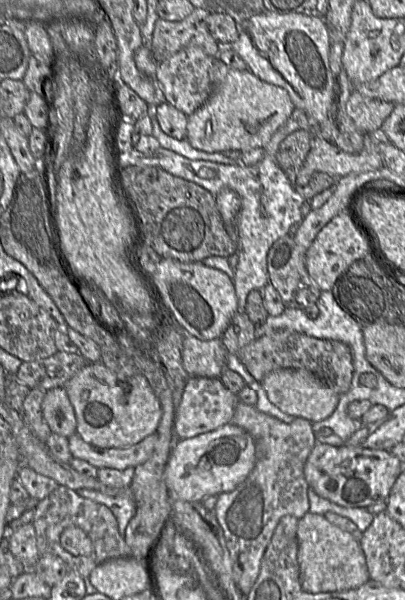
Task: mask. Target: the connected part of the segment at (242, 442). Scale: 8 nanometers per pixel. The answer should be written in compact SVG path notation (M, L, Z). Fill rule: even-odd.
M227 423L218 429L188 439L177 439L167 460L163 481L172 499L202 502L209 496L218 496L236 489L248 477L256 462L255 443L244 429Z

